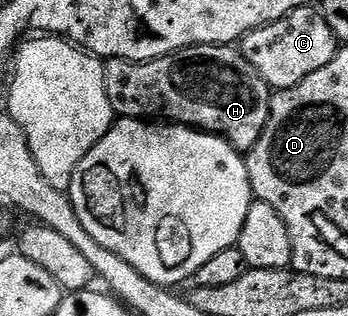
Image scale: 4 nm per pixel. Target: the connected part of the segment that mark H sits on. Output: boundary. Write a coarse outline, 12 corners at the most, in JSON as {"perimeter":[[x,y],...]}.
{"perimeter":[[235,46],[104,63],[122,119],[252,150],[273,88]]}

